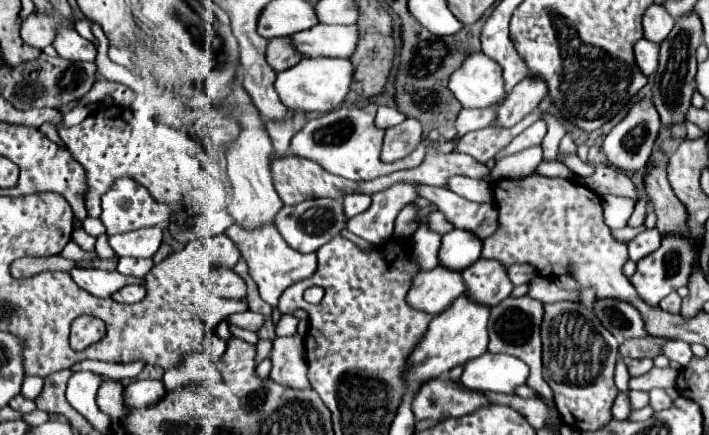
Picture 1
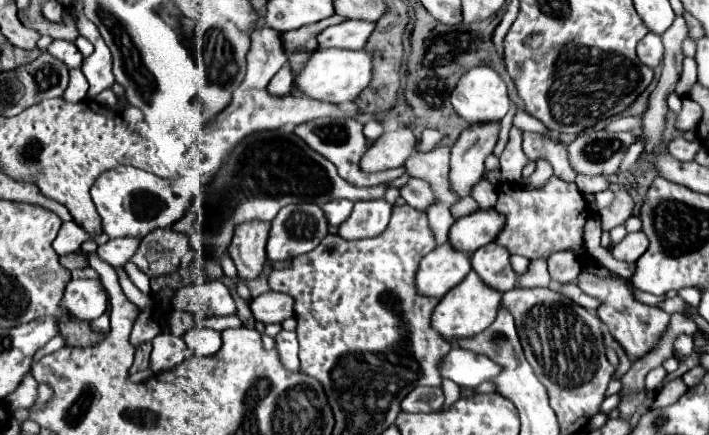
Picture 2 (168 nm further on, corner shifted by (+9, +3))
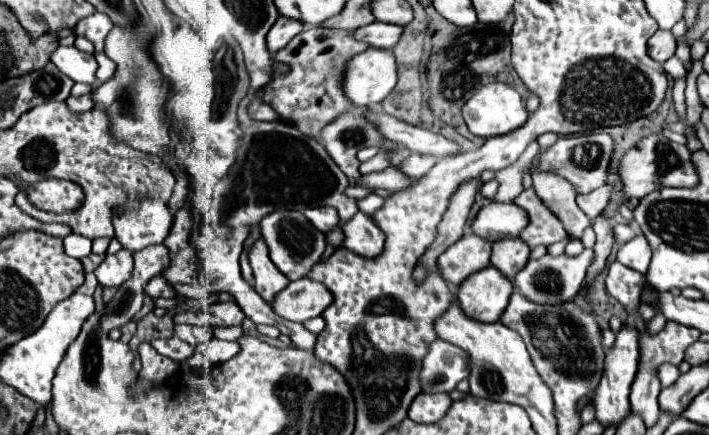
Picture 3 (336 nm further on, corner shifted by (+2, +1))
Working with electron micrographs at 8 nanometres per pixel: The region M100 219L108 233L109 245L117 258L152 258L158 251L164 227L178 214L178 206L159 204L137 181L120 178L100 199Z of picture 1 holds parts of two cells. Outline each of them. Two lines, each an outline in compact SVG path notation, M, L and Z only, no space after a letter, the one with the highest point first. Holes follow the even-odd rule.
M120 178L115 181L111 189L101 197L100 208L100 219L109 236L146 227L166 227L178 214L178 206L157 203L147 189L129 178Z
M156 226L111 235L109 245L117 258L152 258L161 245L164 232L163 226Z

